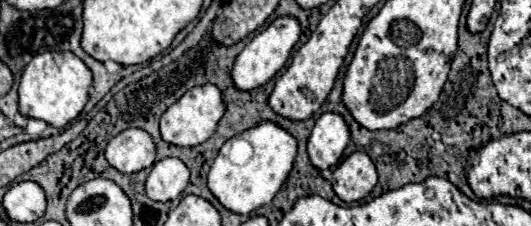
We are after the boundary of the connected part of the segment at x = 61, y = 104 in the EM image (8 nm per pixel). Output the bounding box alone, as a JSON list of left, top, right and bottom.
[18,51,92,127]

